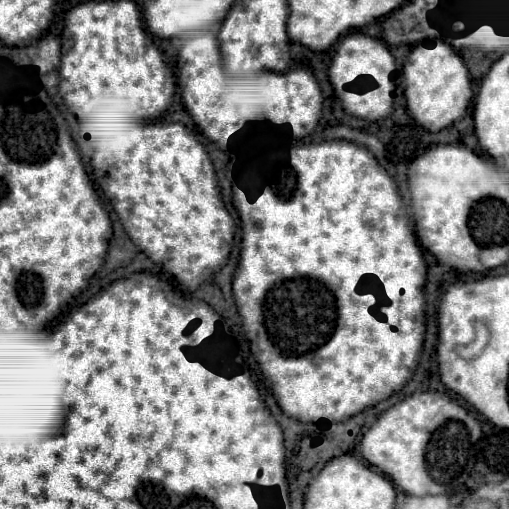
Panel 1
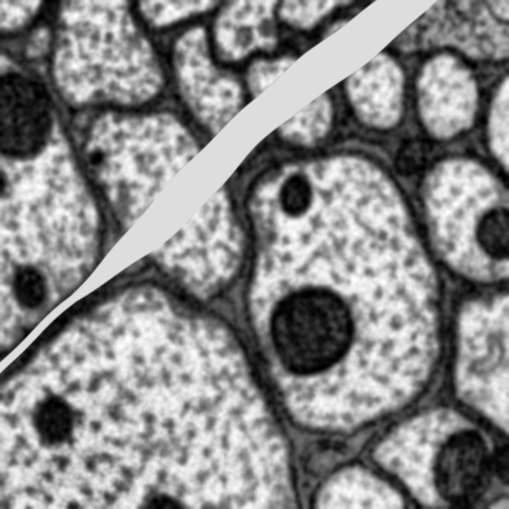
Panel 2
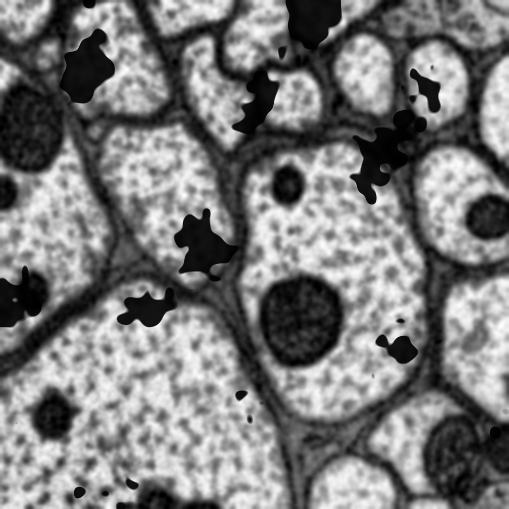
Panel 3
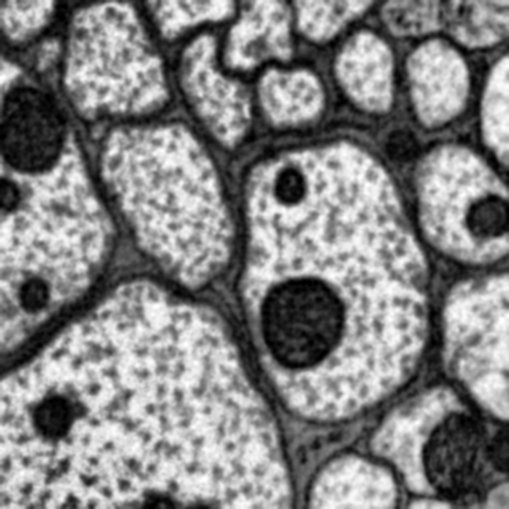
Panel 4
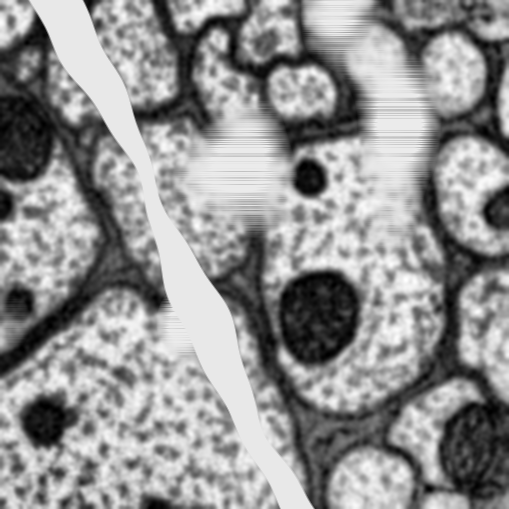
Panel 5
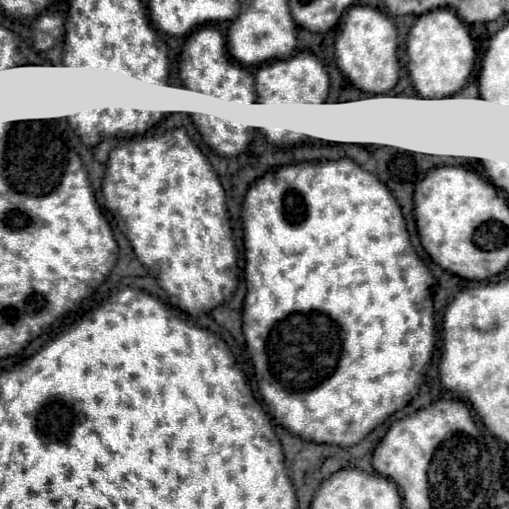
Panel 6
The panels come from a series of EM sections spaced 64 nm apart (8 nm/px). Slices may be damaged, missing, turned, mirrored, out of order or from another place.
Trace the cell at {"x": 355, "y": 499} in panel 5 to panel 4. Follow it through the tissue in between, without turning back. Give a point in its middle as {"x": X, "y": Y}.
{"x": 352, "y": 500}

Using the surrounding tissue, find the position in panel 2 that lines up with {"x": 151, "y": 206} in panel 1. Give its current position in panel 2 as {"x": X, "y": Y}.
{"x": 139, "y": 192}

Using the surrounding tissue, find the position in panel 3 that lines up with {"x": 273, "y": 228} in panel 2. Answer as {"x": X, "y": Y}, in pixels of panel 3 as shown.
{"x": 263, "y": 216}

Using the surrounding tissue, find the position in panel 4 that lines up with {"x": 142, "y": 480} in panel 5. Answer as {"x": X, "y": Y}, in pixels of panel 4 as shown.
{"x": 146, "y": 478}

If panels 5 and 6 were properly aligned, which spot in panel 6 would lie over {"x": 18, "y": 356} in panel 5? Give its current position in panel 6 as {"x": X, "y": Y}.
{"x": 31, "y": 352}

